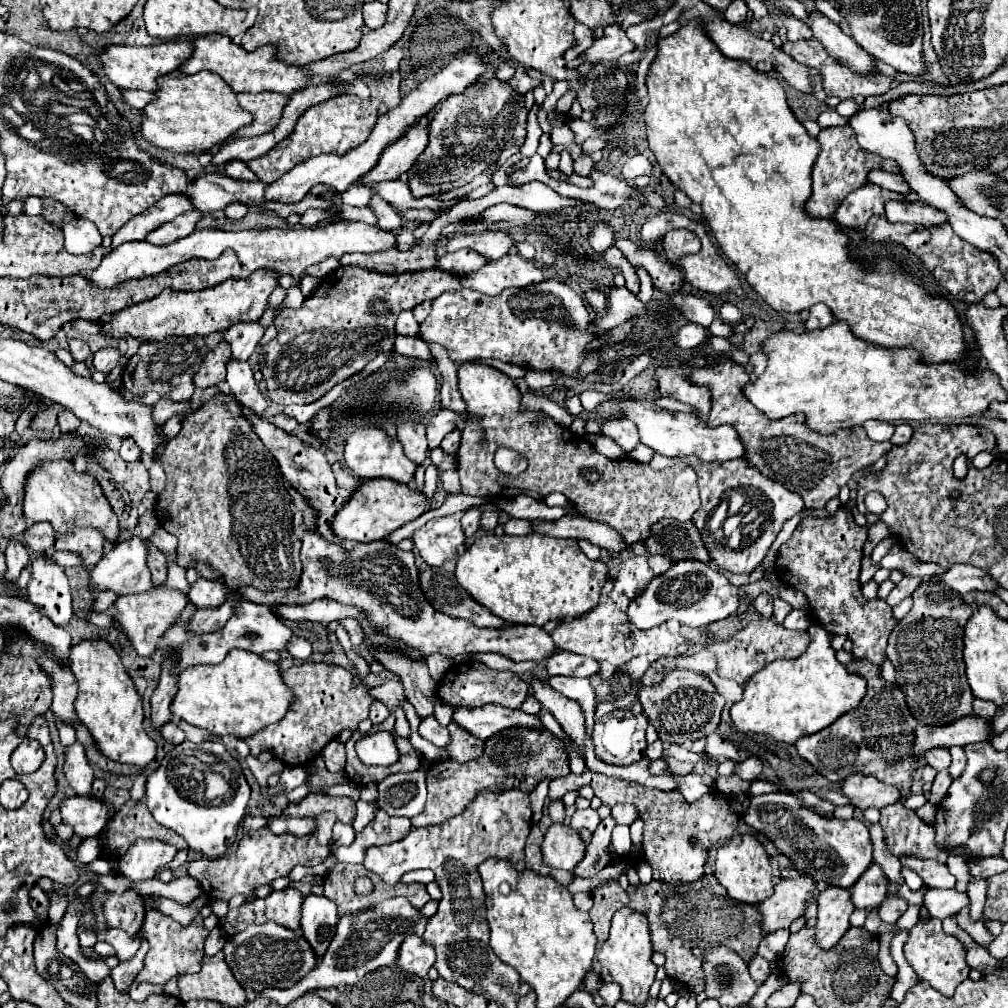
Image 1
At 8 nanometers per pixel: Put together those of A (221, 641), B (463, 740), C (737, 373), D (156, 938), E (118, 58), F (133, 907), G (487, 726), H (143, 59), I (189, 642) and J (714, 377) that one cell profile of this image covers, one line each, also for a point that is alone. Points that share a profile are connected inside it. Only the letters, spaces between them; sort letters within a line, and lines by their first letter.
A I
B
C J
D
E H
F
G

